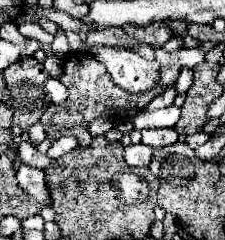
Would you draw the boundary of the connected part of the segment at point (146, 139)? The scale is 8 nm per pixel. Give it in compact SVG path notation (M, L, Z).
M143 129L141 135L143 135L141 143L149 147L165 147L165 145L175 143L179 137L175 129Z

